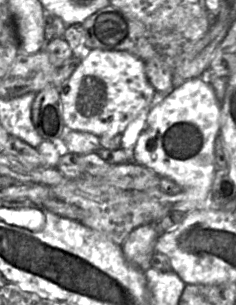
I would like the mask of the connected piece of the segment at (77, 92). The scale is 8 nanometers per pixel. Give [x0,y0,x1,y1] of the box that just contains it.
[58,49,157,137]

